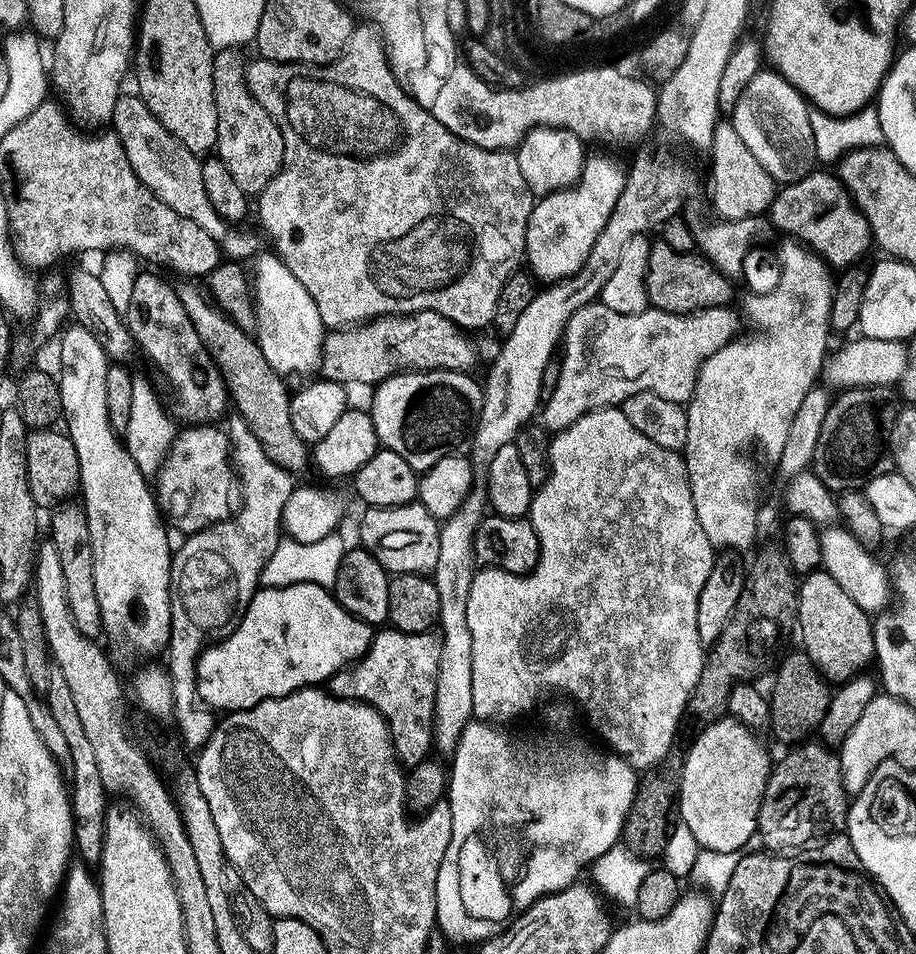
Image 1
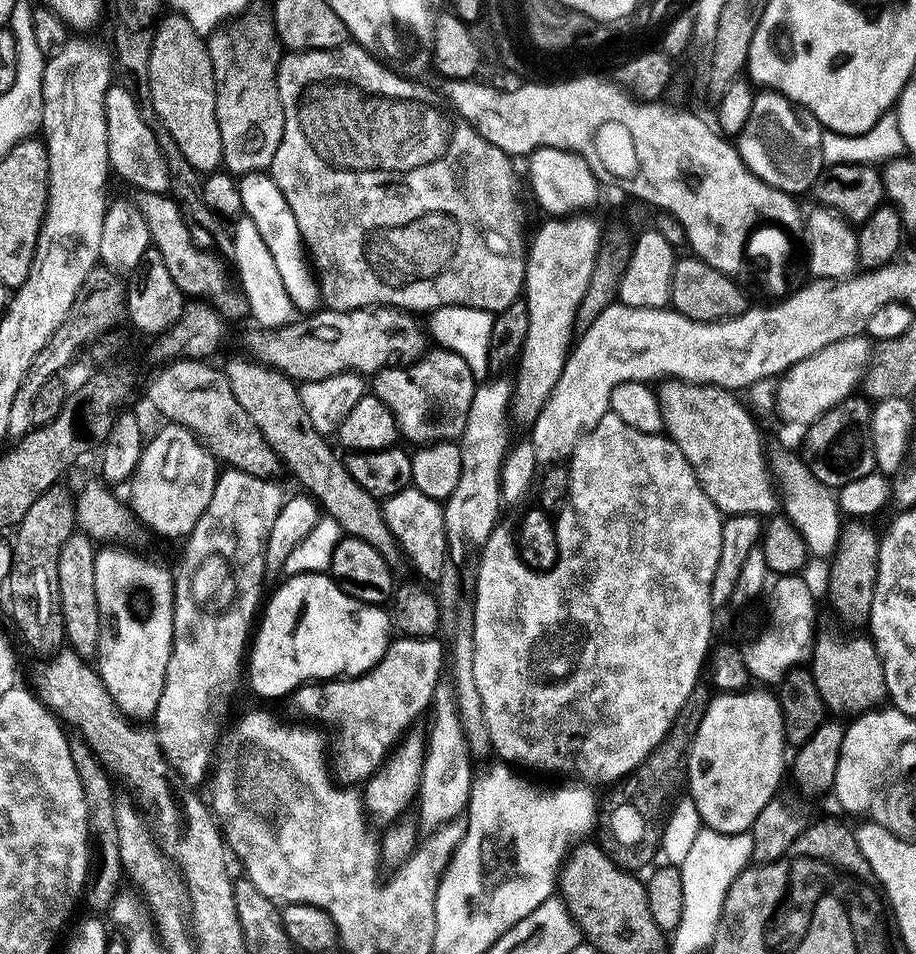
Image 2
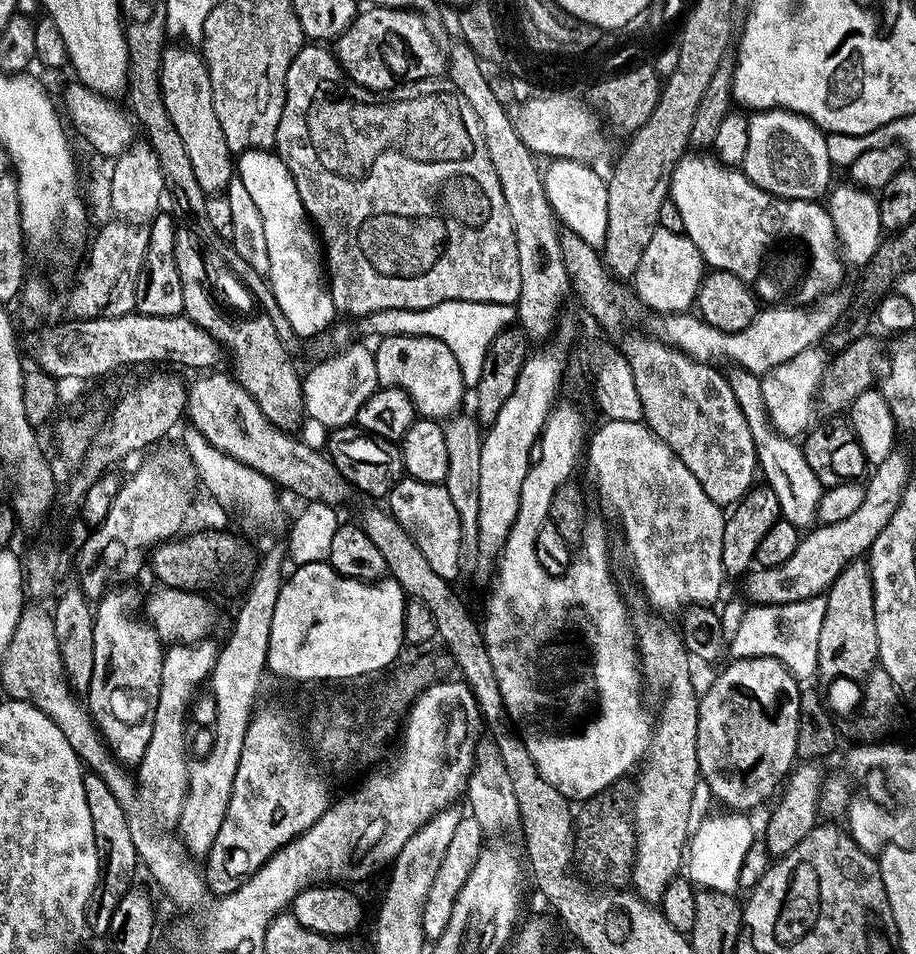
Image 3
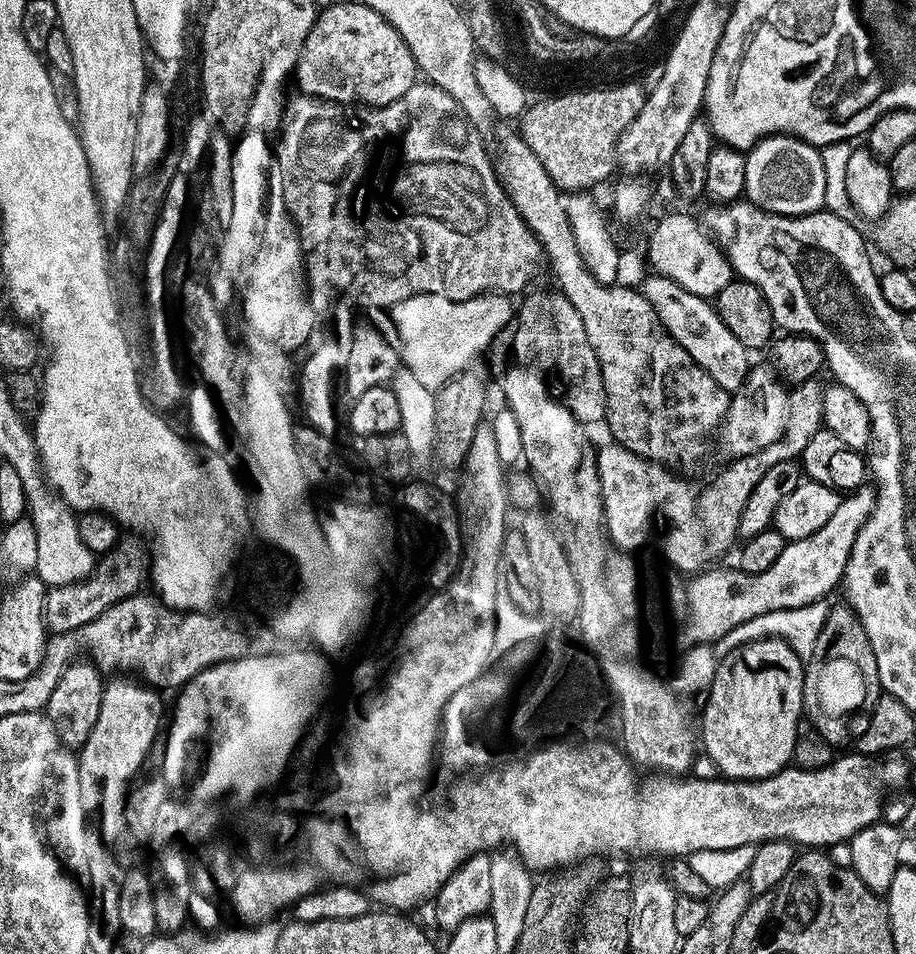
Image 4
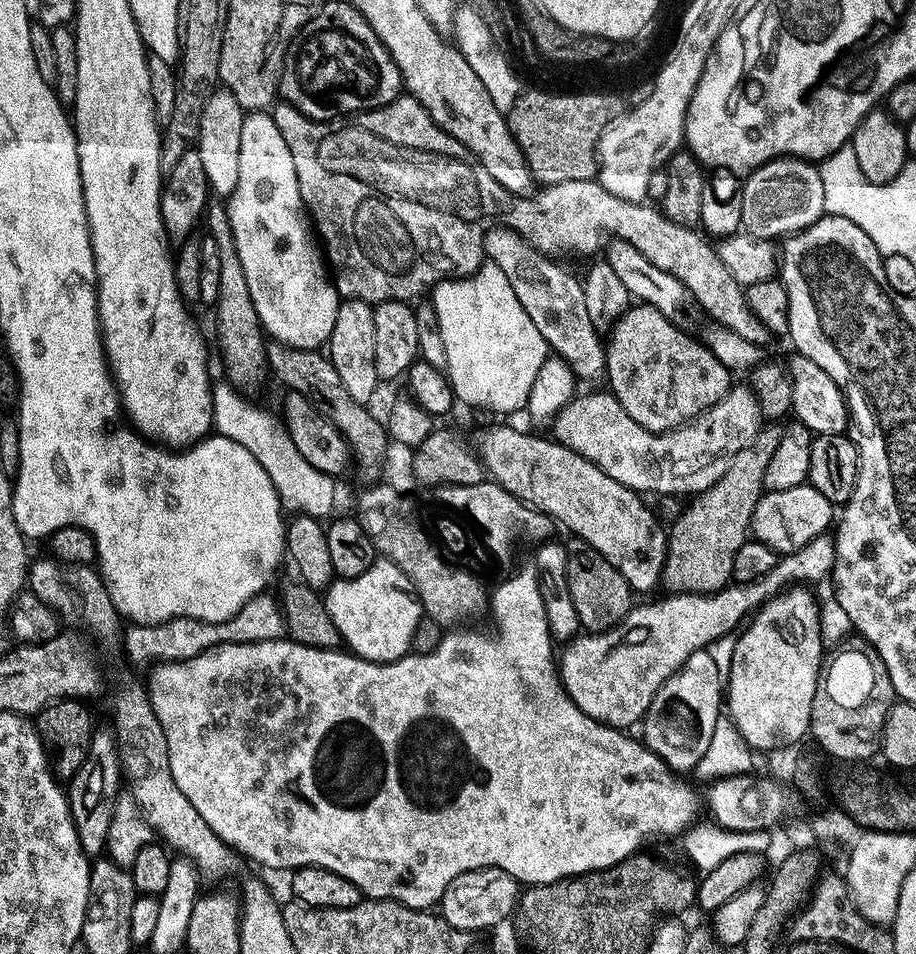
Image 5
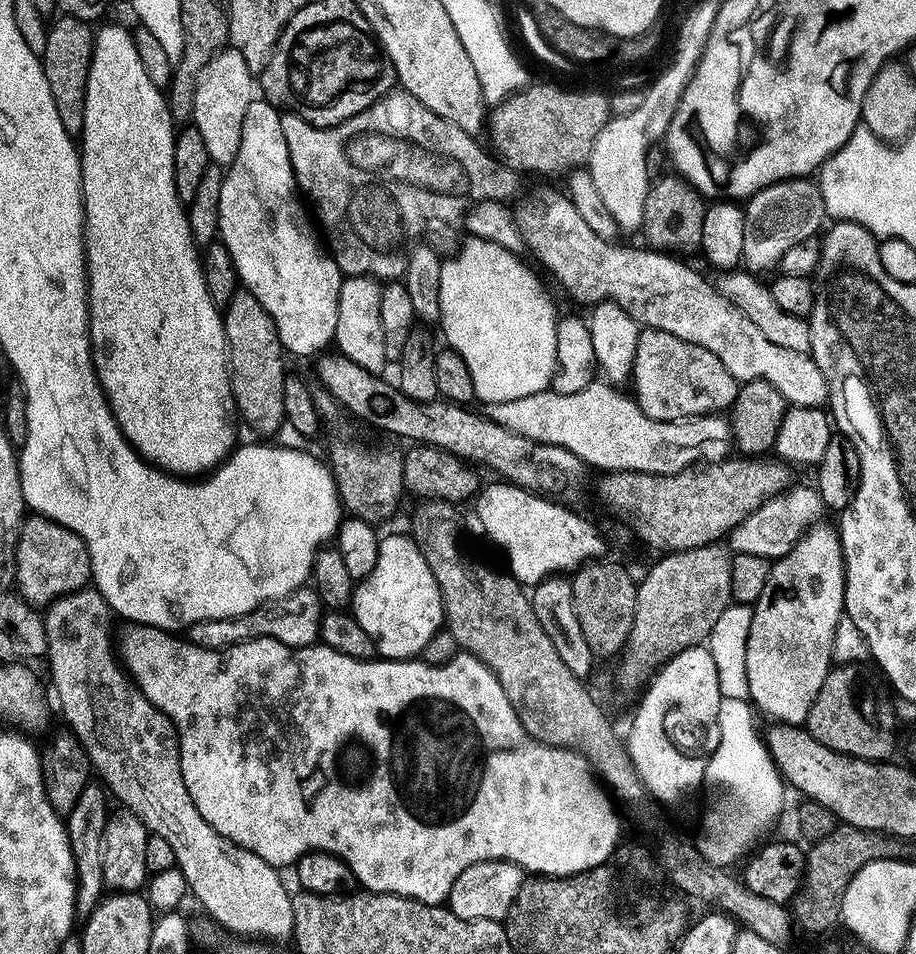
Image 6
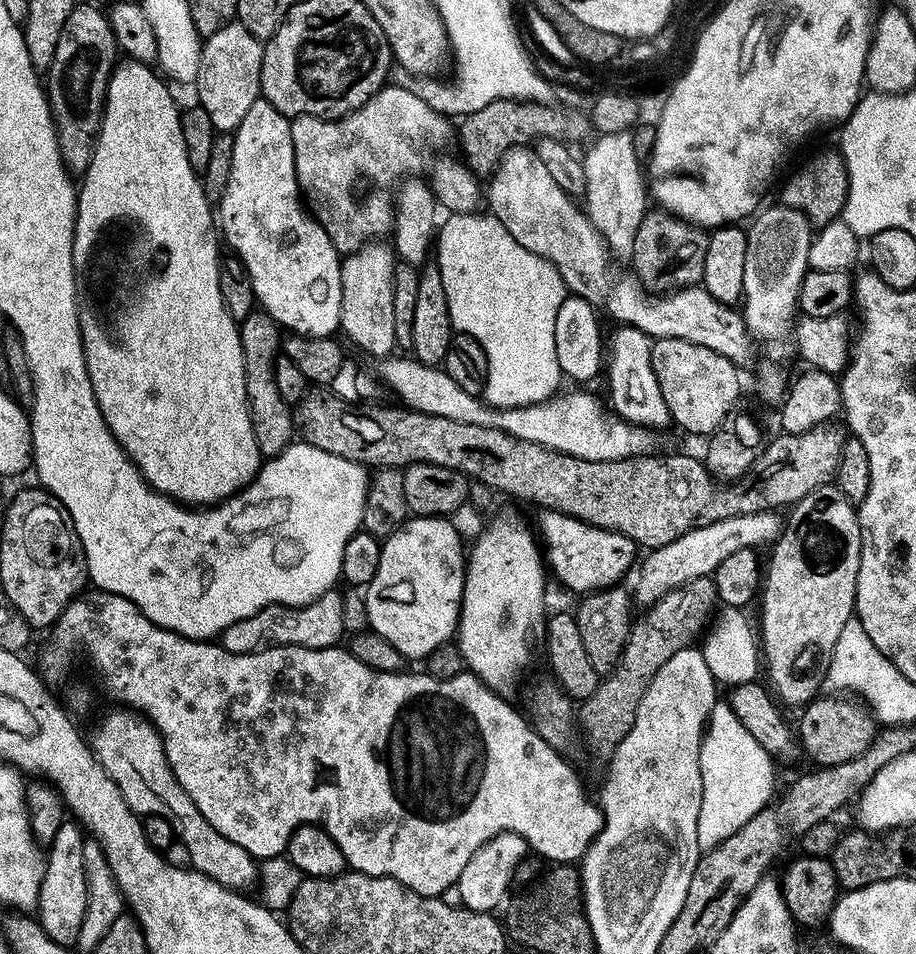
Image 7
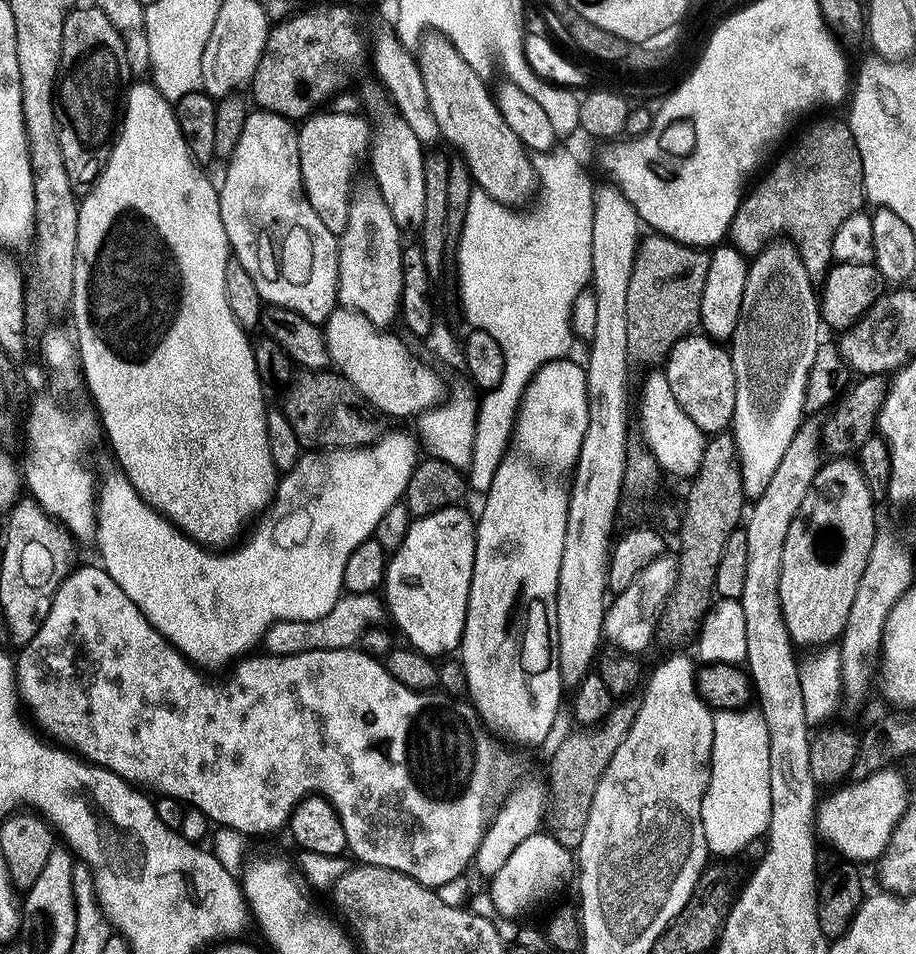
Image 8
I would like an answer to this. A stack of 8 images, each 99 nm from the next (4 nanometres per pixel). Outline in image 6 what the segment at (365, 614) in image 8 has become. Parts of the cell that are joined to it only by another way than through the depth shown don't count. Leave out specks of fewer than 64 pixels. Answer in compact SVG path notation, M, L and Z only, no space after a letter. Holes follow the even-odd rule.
M305 586L282 598L268 599L244 615L230 619L200 620L187 627L186 636L192 643L204 648L227 648L258 637L270 637L291 648L307 648L319 639L323 615L324 605L317 591Z

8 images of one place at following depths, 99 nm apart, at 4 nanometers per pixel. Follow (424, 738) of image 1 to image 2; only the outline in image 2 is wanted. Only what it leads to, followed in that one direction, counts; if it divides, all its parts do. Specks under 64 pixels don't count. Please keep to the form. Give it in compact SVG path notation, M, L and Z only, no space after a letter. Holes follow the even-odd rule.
M400 636L389 643L386 654L382 654L380 661L369 672L363 672L361 676L303 684L292 693L290 703L296 707L298 715L305 716L300 718L320 726L337 724L340 727L340 745L337 748L335 745L330 764L334 769L335 779L341 785L355 785L355 780L367 781L404 739L413 727L411 724L423 712L425 715L429 711L436 694L436 685L442 680L440 671L444 672L446 668L446 648L438 641L439 639L430 636Z

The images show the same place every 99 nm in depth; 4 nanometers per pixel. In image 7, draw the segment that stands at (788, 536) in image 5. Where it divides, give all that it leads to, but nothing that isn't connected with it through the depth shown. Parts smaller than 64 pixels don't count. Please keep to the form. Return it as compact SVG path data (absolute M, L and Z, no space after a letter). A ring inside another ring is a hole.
M775 511L755 512L754 514L742 514L734 518L722 518L710 526L691 528L682 538L674 538L661 548L651 549L648 556L639 565L640 577L636 580L636 592L634 588L634 600L637 605L651 606L664 597L667 592L690 582L699 576L712 576L716 568L724 559L730 558L738 550L747 548L759 549L760 544L767 545L769 541L780 535L782 520Z

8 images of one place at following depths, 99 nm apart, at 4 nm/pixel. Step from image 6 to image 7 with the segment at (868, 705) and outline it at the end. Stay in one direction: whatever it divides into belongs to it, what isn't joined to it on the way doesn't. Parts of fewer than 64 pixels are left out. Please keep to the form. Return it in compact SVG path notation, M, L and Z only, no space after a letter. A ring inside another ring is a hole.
M820 694L803 705L798 724L798 744L808 751L813 765L833 768L842 762L858 758L874 742L878 731L878 721L872 709L856 698L844 694Z

